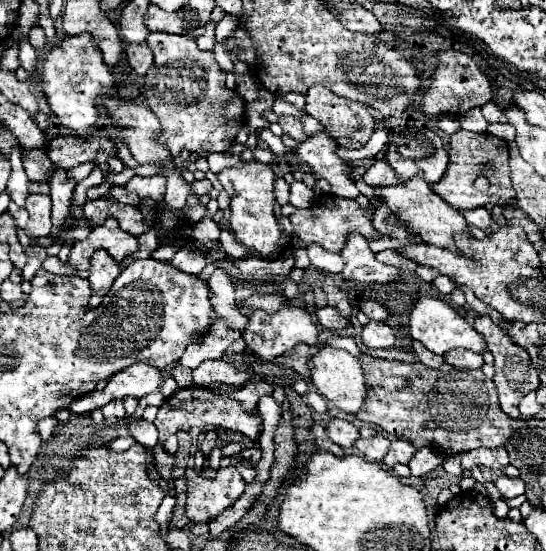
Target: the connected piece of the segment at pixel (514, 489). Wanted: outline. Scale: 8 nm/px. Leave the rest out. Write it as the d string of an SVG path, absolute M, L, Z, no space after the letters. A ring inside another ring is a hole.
M499 475L493 483L503 497L517 497L517 495L525 493L525 481L519 479L519 477L513 479L513 477L507 477L507 475Z

